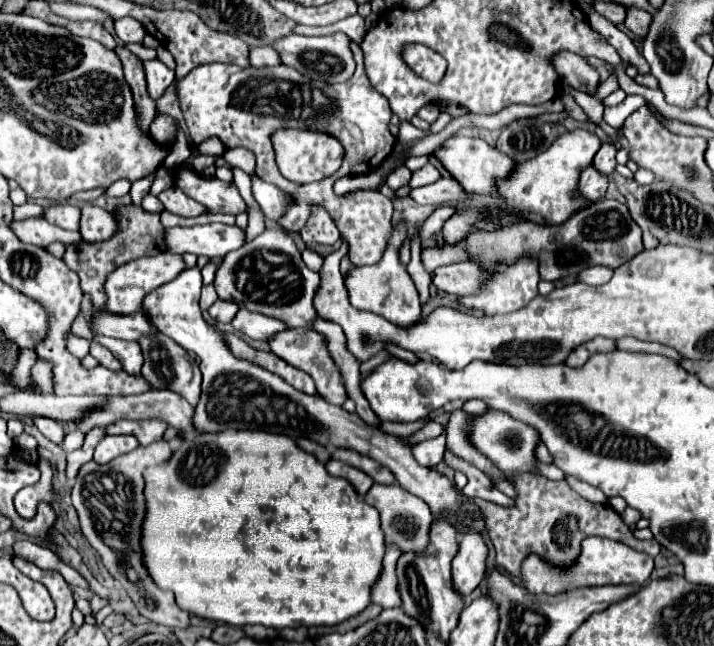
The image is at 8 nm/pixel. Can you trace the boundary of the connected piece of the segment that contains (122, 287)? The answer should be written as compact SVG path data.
M160 252L152 258L138 258L132 260L128 264L122 264L120 268L116 268L108 280L106 280L106 294L108 294L108 302L106 302L106 310L114 312L114 314L132 314L132 312L140 312L142 310L142 300L146 294L150 294L152 290L160 288L166 282L172 282L182 270L186 270L186 264L182 260L182 256L172 254L172 252Z

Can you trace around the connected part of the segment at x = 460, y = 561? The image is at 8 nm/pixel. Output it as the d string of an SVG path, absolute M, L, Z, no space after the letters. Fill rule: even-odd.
M470 530L460 540L460 550L452 562L454 588L468 596L486 576L488 546L478 530Z

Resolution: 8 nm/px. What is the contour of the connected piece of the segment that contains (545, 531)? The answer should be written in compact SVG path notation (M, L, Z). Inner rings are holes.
M520 474L512 484L518 490L514 508L502 508L484 500L476 500L486 516L486 530L496 548L496 562L510 576L520 578L520 568L528 554L536 554L556 568L570 568L580 556L580 542L588 536L618 540L648 556L656 556L660 552L660 544L656 540L636 540L610 504L604 506L584 500L568 486L568 482L554 482L536 474Z

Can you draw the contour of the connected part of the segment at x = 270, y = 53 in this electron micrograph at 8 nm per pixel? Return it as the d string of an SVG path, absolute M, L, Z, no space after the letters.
M270 46L252 48L252 52L248 54L248 60L250 60L250 66L254 66L254 68L266 68L266 66L278 66L280 64L276 50Z

